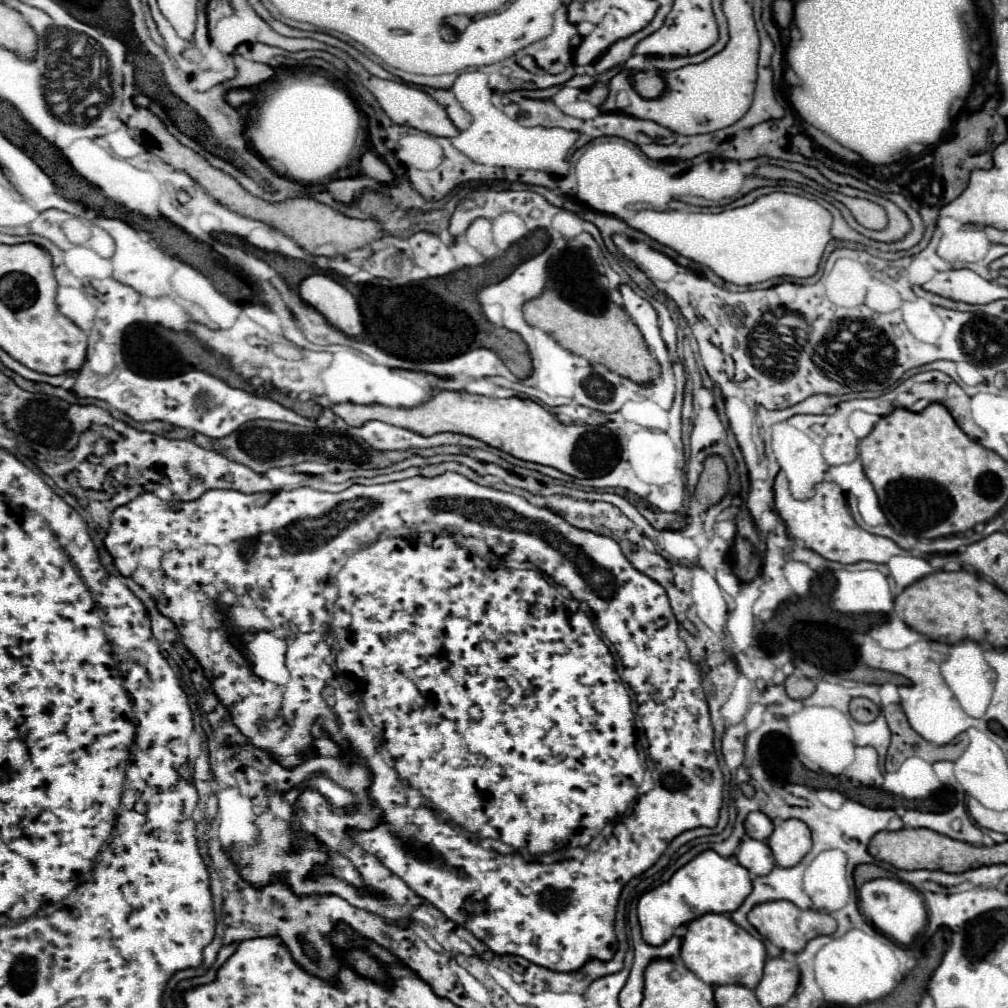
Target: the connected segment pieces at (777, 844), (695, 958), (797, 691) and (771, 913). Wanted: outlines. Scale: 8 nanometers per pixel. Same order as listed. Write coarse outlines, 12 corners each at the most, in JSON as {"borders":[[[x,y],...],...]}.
{"borders":[[[799,819],[775,821],[767,839],[779,867],[795,867],[812,848]],[[727,915],[687,925],[683,963],[709,985],[753,989],[765,945]],[[799,675],[787,677],[785,689],[791,699],[807,699],[815,681]],[[791,901],[755,905],[749,923],[781,951],[799,953],[837,921]]]}

